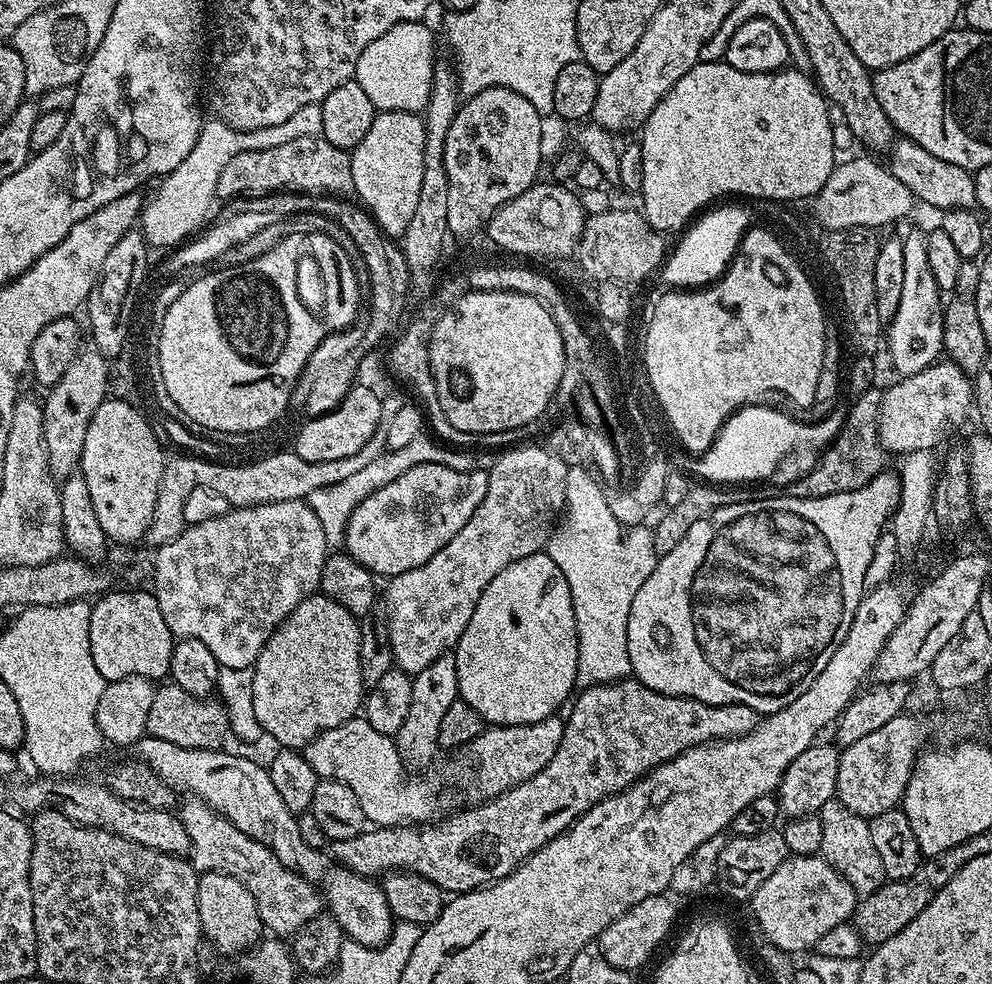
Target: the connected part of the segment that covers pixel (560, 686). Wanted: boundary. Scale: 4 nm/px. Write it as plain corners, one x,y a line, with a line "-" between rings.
541,550
510,562
510,566
482,590
482,598
478,598
474,614
470,614
470,622
456,644
454,655
459,699
474,706
485,725
542,722
542,718
557,715
561,711
559,708
569,703
572,688
577,687
578,674
574,602
570,598
566,574
554,566
554,558
550,558
547,551

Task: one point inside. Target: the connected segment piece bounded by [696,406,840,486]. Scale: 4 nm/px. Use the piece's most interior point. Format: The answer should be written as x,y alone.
753,442

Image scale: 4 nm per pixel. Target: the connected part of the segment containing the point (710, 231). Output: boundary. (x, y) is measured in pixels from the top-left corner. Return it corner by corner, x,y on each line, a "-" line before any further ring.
740,206
715,208
705,211
683,233
684,238
664,262
660,275
669,287
680,290
700,288
718,280
727,271
750,221
747,212

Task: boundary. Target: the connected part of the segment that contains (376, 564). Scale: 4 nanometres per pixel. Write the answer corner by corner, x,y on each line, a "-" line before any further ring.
441,464
414,466
354,506
354,514
350,514
344,531
343,547
357,564
370,570
377,578
406,574
406,570
414,570
422,566
422,562
430,562
430,558
434,558
434,554
438,554
438,550
442,550
442,546
446,546
446,542
450,542
450,538
454,538
466,522
470,522
470,514
478,510
482,498
486,496
487,485
488,473
480,466
473,467
471,472
455,472
450,470
450,466

